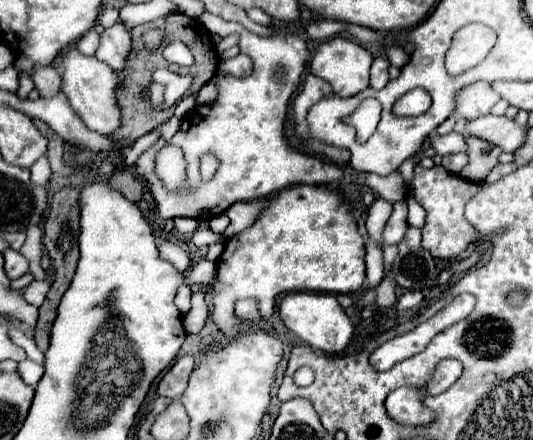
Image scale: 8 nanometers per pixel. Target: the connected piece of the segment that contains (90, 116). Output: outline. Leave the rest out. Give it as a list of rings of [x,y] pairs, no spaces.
[[[69,47],[61,53],[59,69],[61,69],[61,89],[67,97],[67,101],[71,103],[71,107],[75,109],[75,113],[83,119],[83,123],[91,131],[97,131],[101,135],[113,133],[121,123],[119,107],[115,105],[115,85],[117,85],[117,81],[115,81],[113,69],[93,55],[79,53],[77,47]]]

